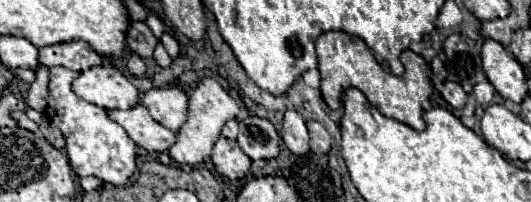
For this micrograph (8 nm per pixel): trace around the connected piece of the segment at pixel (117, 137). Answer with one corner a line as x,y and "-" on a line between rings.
63,66
51,68
49,80
49,100
45,114
47,118
65,134
67,156
73,172
77,176
95,176
113,186
123,186
129,182
135,172
135,142
127,136
127,132
113,120
107,118
107,110
99,108
83,98
79,98
71,90
71,82
77,72
67,70

